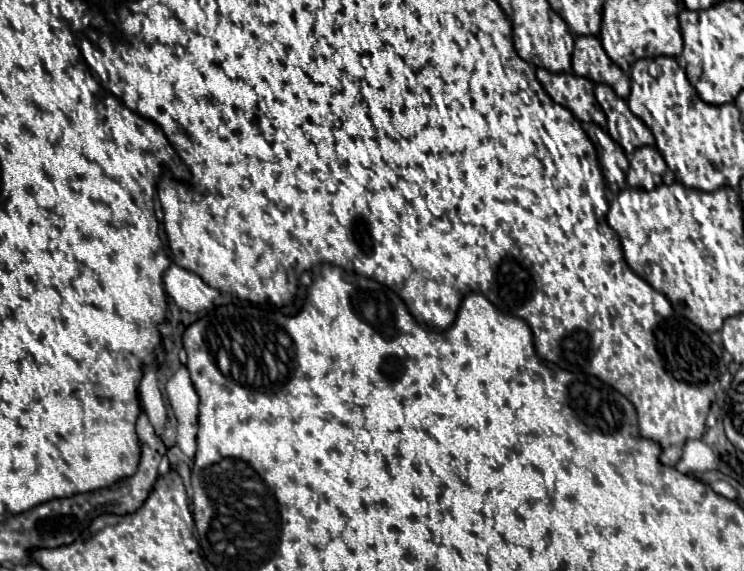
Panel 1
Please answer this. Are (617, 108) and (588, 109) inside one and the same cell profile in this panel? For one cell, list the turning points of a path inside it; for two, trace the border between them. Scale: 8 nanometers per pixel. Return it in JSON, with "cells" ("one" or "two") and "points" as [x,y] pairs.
{"cells":"two","points":[[595,85],[596,100],[597,103],[600,103],[600,106],[602,107],[604,114],[606,115],[606,126]]}

